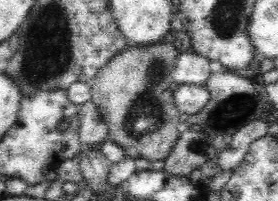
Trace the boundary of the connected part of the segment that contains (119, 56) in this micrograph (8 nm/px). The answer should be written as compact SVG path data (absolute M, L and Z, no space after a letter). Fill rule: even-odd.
M162 40L144 45L124 46L118 53L114 54L97 72L95 77L90 81L92 99L91 101L98 107L98 112L102 116L102 120L106 120L108 123L108 136L109 139L120 144L120 146L126 148L126 156L136 159L137 157L146 157L150 161L156 161L156 159L165 159L170 153L172 147L176 143L180 132L176 128L176 118L178 115L178 109L175 106L173 100L173 92L170 90L170 83L173 83L172 69L176 58L178 57L179 51L172 42L164 43Z

